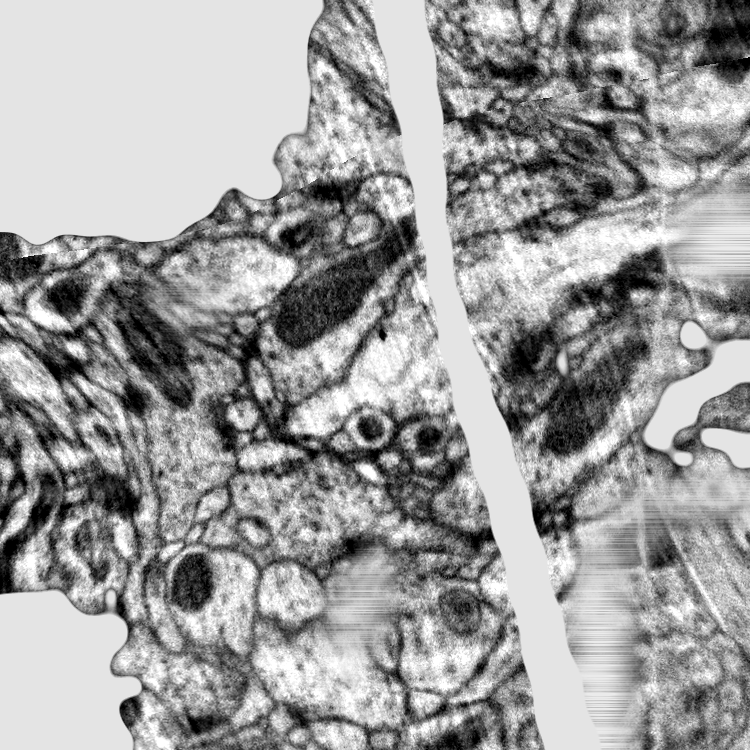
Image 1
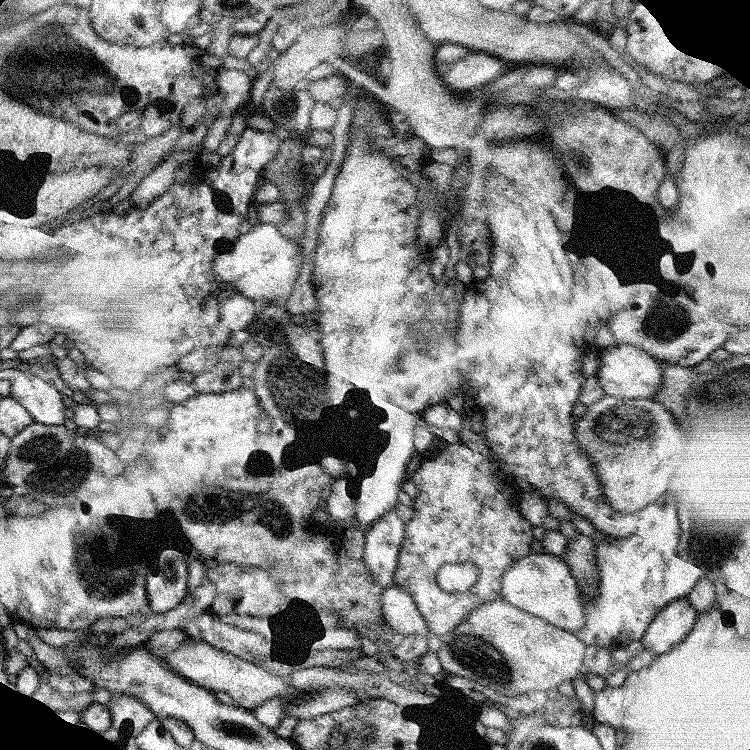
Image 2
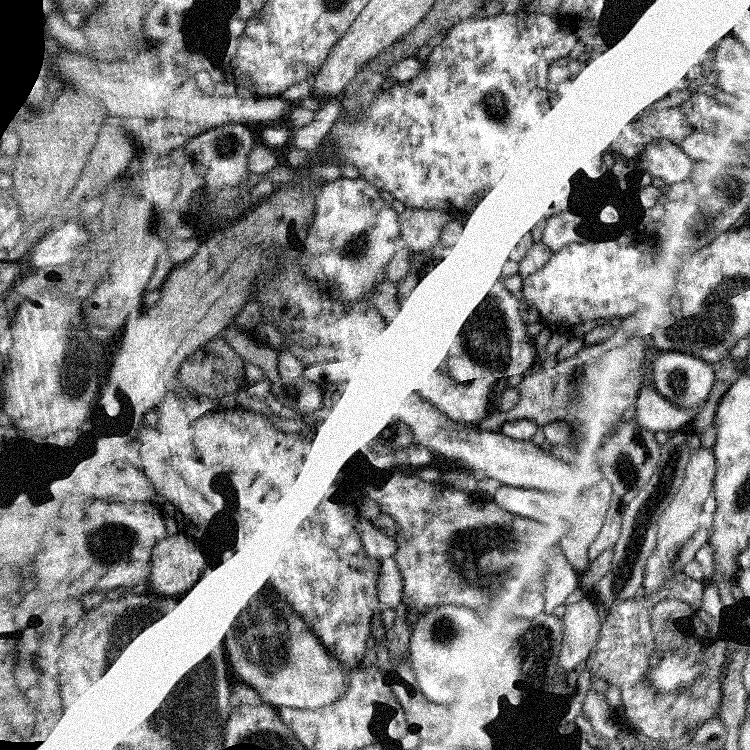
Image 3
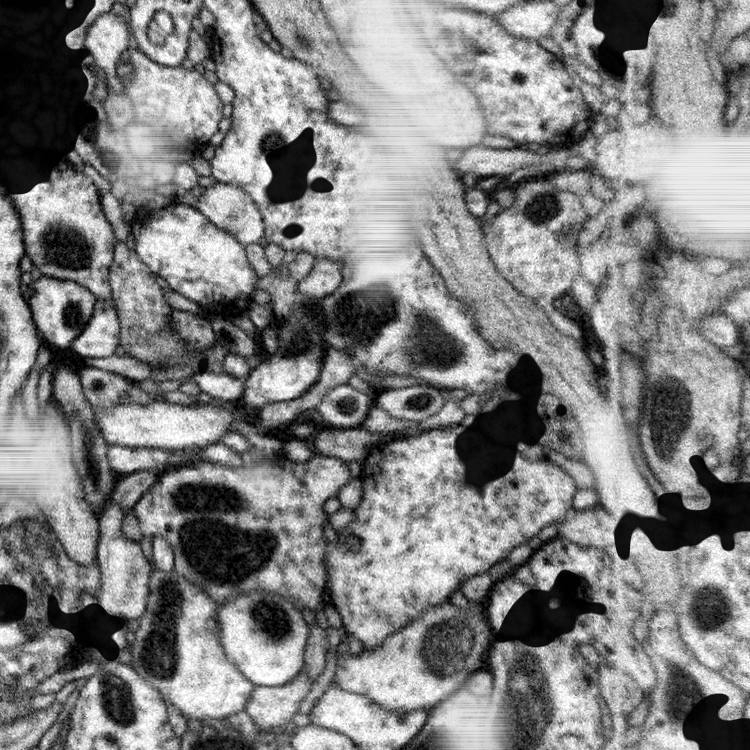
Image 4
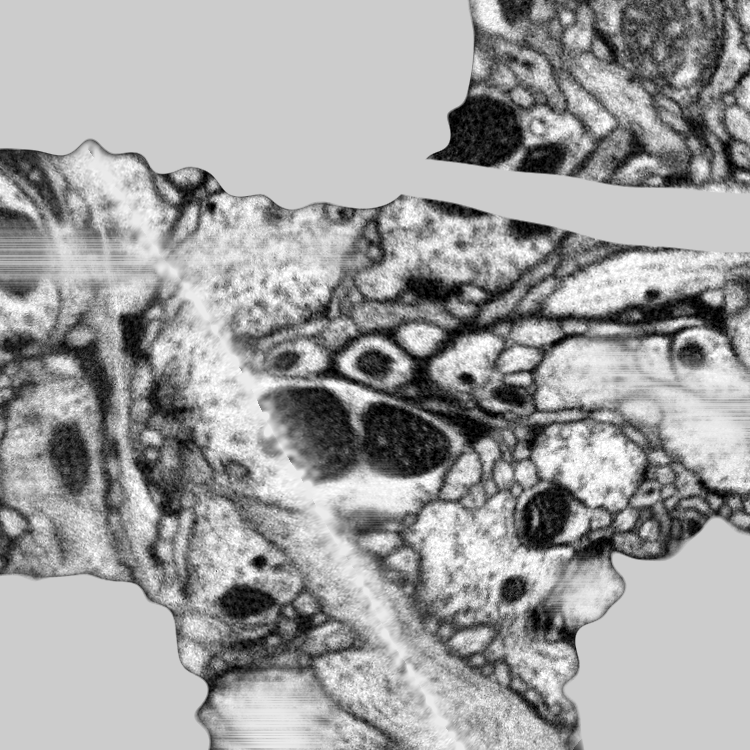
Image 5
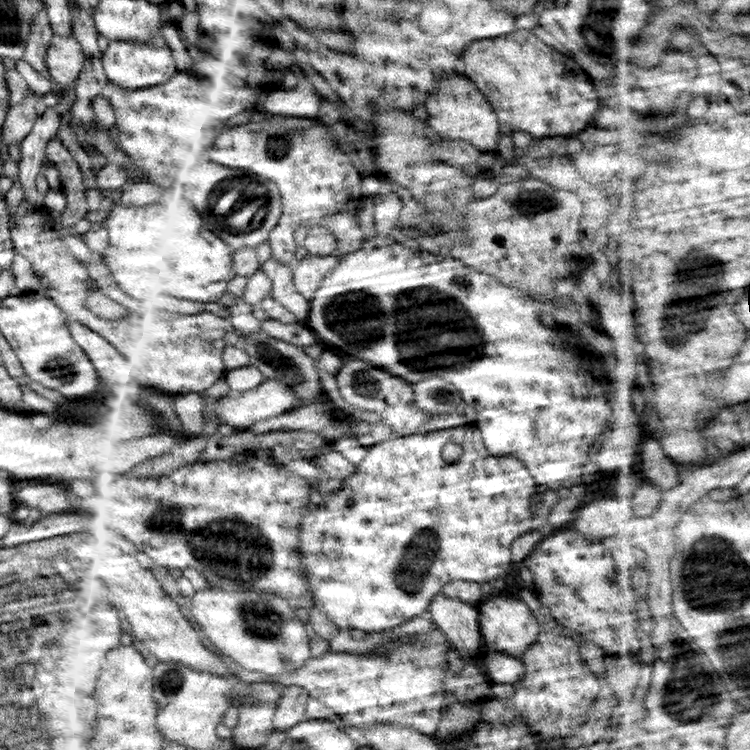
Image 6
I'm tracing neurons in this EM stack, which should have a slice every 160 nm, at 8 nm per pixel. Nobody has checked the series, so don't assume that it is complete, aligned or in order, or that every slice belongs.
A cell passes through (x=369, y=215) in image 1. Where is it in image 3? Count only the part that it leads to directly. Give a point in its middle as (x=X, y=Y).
(x=420, y=229)

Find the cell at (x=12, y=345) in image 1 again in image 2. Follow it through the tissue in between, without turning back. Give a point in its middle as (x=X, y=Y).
(x=249, y=687)

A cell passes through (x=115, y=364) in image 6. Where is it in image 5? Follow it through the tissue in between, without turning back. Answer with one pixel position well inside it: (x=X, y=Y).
(x=653, y=353)

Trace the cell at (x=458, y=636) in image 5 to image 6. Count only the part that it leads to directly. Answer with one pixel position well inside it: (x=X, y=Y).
(x=303, y=100)

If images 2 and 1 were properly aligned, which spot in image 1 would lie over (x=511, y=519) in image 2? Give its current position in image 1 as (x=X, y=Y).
(x=326, y=552)

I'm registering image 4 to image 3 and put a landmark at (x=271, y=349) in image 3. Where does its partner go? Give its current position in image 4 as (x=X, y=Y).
(x=471, y=386)

